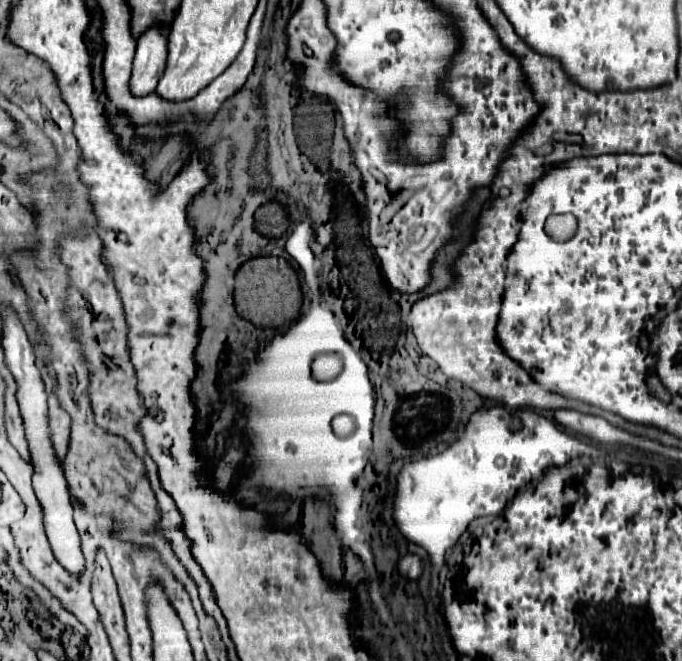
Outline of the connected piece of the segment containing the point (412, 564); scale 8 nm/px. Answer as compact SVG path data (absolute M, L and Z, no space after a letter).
M406 554L398 560L398 572L406 578L406 580L416 580L422 574L422 562L418 556Z

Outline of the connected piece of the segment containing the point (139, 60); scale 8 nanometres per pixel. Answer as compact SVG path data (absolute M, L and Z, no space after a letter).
M148 30L144 38L140 38L136 46L132 78L130 78L130 94L146 96L156 90L156 82L164 70L164 62L168 56L168 34L162 30Z

